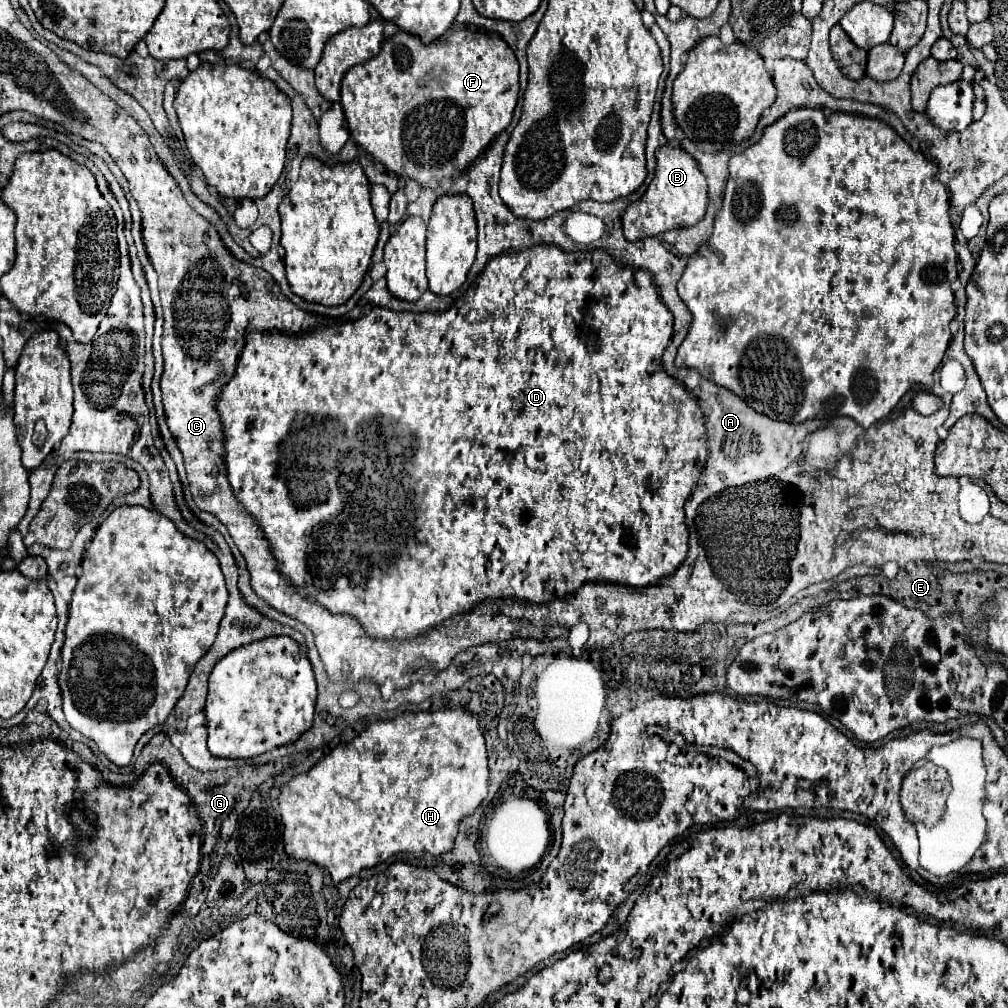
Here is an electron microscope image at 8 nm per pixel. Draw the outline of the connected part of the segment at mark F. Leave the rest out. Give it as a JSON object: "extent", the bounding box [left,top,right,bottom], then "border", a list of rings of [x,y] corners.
{"extent":[340,29,518,187],"border":[[[450,29],[442,39],[436,39],[430,45],[424,45],[418,37],[414,37],[410,33],[398,31],[396,35],[388,37],[382,43],[382,51],[378,53],[378,57],[352,67],[344,75],[342,91],[340,91],[340,103],[342,103],[354,143],[360,145],[366,153],[370,153],[378,163],[382,163],[386,167],[386,171],[396,173],[402,179],[414,179],[422,187],[432,187],[432,185],[440,183],[442,179],[462,175],[484,153],[484,149],[510,125],[516,101],[518,101],[518,61],[516,61],[514,51],[498,35],[492,35],[486,31],[474,31],[474,29]]]}

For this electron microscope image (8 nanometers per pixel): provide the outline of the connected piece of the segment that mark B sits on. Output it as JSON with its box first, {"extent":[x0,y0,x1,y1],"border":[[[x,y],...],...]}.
{"extent":[622,145,708,241],"border":[[[664,145],[656,151],[656,159],[658,159],[656,175],[648,185],[646,193],[642,195],[640,201],[630,203],[626,213],[622,215],[624,237],[628,241],[638,241],[644,237],[666,233],[670,229],[692,227],[706,213],[706,205],[708,205],[706,177],[698,169],[698,163],[692,159],[692,155],[680,147]]]}

